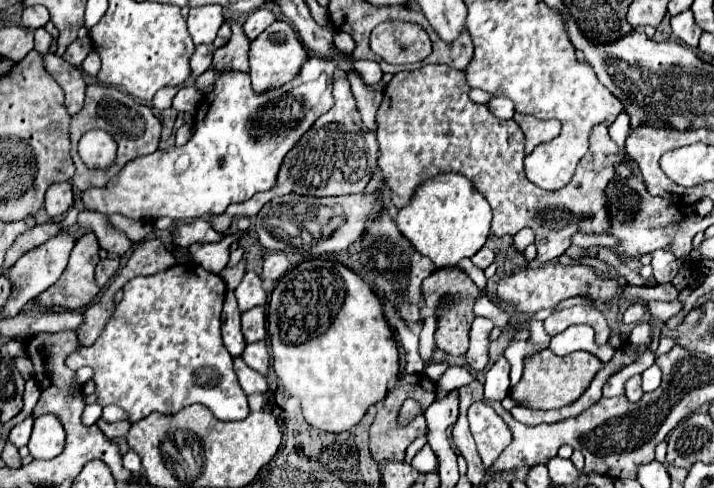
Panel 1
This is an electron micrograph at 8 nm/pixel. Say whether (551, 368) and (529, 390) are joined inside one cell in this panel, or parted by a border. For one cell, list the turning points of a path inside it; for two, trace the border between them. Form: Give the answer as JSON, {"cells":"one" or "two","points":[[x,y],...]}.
{"cells":"one","points":[[544,382]]}

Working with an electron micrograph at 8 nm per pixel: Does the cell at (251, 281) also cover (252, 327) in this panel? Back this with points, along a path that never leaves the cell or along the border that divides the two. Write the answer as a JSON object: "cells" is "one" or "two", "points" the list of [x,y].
{"cells":"two","points":[[242,312],[248,311],[249,309],[261,305],[267,306]]}

